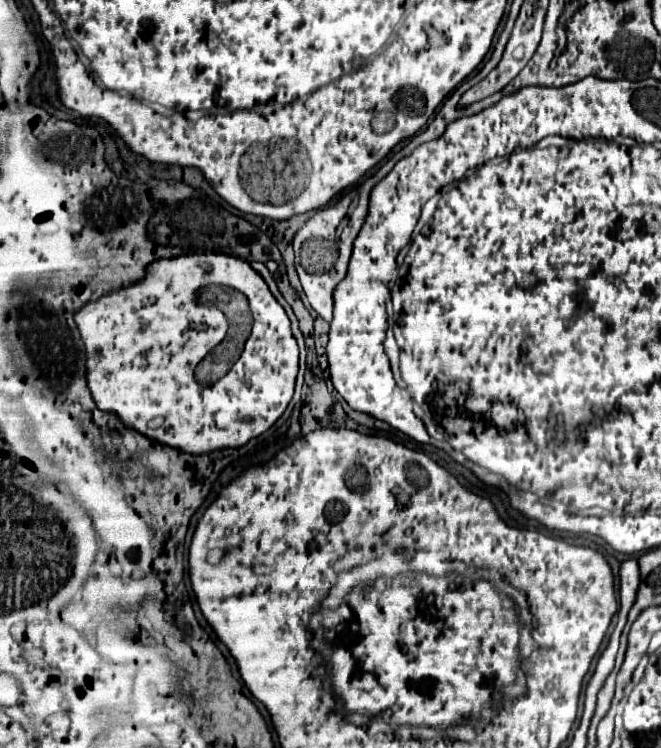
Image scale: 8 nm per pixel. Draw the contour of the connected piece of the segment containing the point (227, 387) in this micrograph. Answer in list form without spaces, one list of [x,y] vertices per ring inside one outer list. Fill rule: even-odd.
[[[194,253],[154,261],[148,267],[144,281],[84,305],[76,313],[76,323],[86,345],[88,387],[96,405],[102,411],[118,413],[126,425],[134,427],[142,435],[192,455],[210,453],[224,447],[242,447],[252,437],[262,435],[274,425],[274,419],[286,411],[290,395],[294,393],[294,381],[299,370],[299,347],[290,333],[290,319],[270,293],[264,279],[246,261],[230,255]],[[212,283],[234,287],[248,297],[254,315],[254,327],[240,359],[232,365],[232,371],[228,371],[228,375],[218,383],[202,387],[194,379],[194,369],[206,357],[206,353],[224,339],[228,329],[224,313],[218,309],[200,307],[198,297],[194,295],[194,287],[206,287]]]

